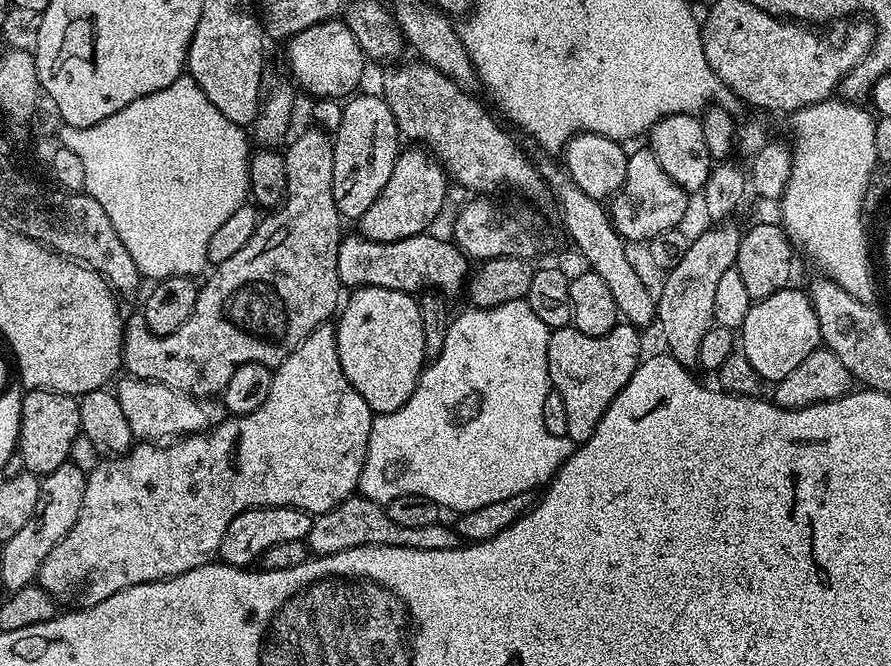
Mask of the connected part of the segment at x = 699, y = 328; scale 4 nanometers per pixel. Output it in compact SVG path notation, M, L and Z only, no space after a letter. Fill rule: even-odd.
M720 222L715 226L708 226L701 236L691 237L688 249L682 262L678 266L667 269L664 285L658 288L658 299L656 302L656 320L660 324L660 332L664 335L664 344L667 355L673 356L678 363L689 370L699 365L698 350L702 347L702 337L706 330L710 330L716 323L714 318L714 298L716 296L719 280L726 270L736 267L738 258L738 246L740 245L741 229L736 229L732 222Z

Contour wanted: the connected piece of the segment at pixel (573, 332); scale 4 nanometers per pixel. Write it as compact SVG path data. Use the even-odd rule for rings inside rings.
M627 322L617 324L610 334L591 336L582 334L571 326L555 329L548 337L548 378L551 387L558 394L562 394L562 403L566 405L566 430L567 436L571 438L573 445L585 444L598 430L598 422L606 414L610 402L630 382L630 378L636 372L636 368L642 359L640 353L641 333Z

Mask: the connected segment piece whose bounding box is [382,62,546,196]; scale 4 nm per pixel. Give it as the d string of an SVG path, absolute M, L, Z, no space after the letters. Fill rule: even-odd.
M415 62L416 64L401 63L384 80L382 95L388 101L390 110L394 114L394 122L398 126L401 137L405 141L415 142L431 152L445 172L453 181L456 180L464 188L469 188L472 194L496 194L499 188L517 188L528 196L536 196L545 191L546 185L541 178L537 165L528 161L528 156L516 145L516 140L507 132L507 127L500 128L501 121L491 116L475 99L471 92L464 92L446 74L442 74L430 64Z

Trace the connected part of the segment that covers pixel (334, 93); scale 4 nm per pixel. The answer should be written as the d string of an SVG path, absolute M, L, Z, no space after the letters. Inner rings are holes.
M343 19L323 20L321 24L310 26L297 36L291 37L286 47L288 47L288 68L293 76L291 79L297 85L300 83L299 87L313 98L348 98L359 89L356 87L364 76L366 57L358 46L358 38L354 38L354 34Z

